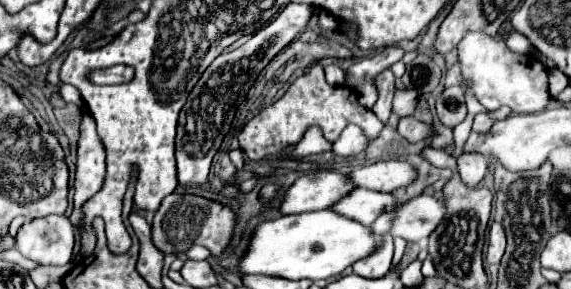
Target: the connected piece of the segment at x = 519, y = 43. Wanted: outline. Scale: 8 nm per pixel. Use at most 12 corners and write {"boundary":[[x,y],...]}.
{"boundary":[[511,33],[507,47],[517,53],[531,53],[531,43],[521,33]]}

